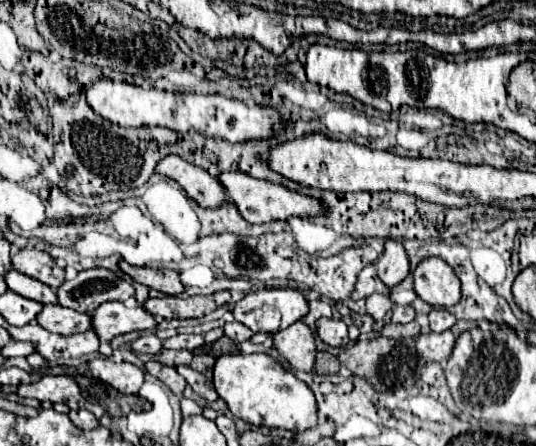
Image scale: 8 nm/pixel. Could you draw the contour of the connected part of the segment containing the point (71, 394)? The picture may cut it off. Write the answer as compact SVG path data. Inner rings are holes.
M48 375L48 377L42 377L40 381L36 383L28 383L28 385L20 385L18 391L16 391L20 397L34 397L38 401L52 401L52 403L66 403L70 409L78 409L82 403L86 407L86 401L82 399L80 395L80 387L76 385L76 381L72 377L54 377L54 375Z

